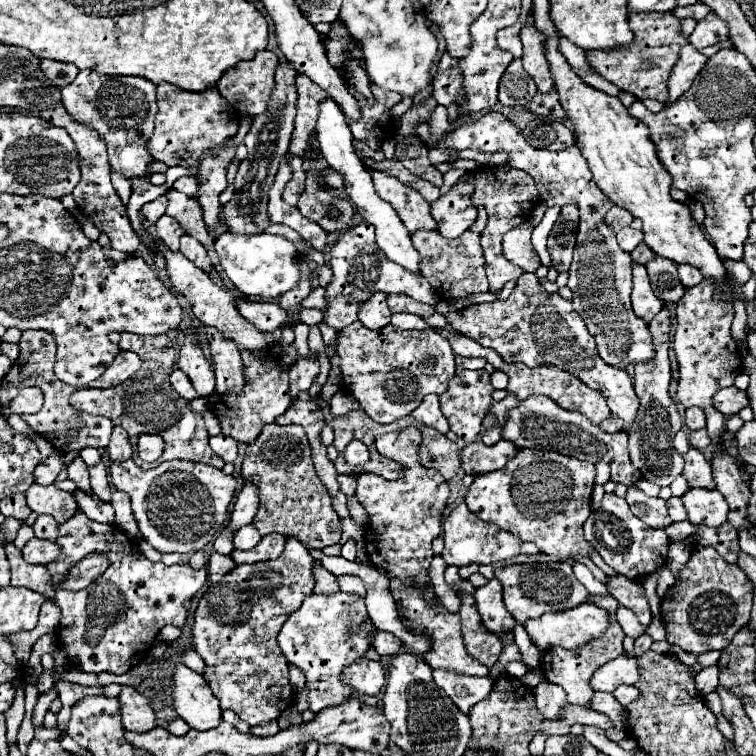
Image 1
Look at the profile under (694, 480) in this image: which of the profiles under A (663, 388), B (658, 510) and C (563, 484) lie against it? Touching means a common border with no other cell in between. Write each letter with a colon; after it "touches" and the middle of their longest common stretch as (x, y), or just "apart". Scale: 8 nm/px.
A: touches (682, 464)
B: apart
C: apart

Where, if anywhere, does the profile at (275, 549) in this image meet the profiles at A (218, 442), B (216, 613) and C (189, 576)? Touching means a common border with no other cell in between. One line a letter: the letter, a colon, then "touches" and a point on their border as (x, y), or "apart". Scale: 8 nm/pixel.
A: apart
B: touches (264, 560)
C: apart

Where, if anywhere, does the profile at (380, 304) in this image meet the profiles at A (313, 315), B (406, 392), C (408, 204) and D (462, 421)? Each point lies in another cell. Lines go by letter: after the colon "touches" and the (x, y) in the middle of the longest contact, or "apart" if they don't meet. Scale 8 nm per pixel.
A: apart
B: touches (371, 328)
C: apart
D: apart

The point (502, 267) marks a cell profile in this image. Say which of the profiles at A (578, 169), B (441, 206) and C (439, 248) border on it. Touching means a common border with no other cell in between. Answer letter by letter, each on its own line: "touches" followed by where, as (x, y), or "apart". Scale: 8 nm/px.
A: touches (531, 176)
B: touches (470, 192)
C: touches (484, 262)

